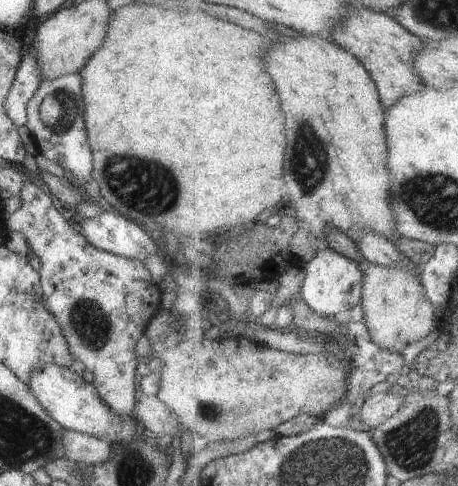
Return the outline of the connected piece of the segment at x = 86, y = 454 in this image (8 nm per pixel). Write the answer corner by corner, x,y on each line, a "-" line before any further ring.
63,429
64,456
74,463
100,464
112,455
111,445
97,437

